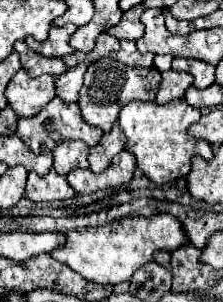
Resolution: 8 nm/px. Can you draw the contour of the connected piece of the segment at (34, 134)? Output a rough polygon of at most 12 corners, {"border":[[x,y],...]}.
{"border":[[55,97],[37,115],[21,117],[17,135],[33,153],[59,139],[89,147],[103,131],[81,117],[77,103]]}

